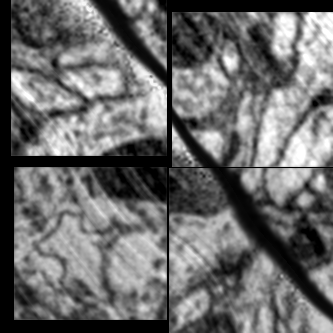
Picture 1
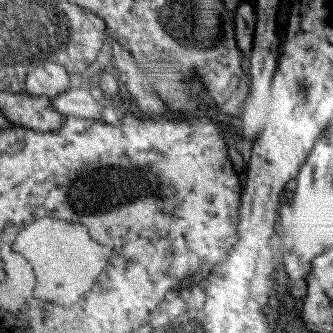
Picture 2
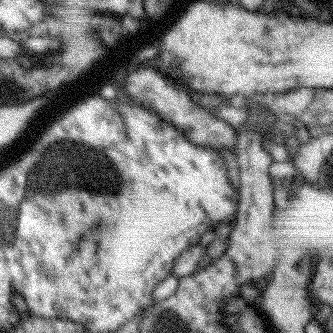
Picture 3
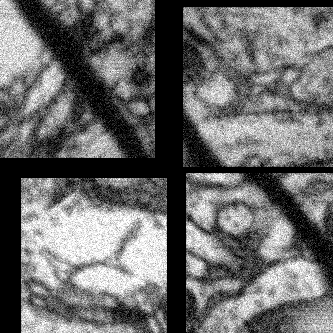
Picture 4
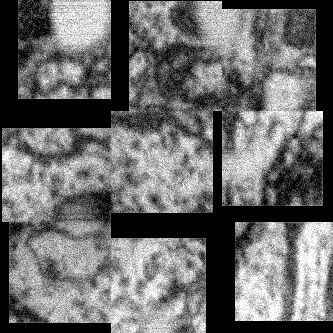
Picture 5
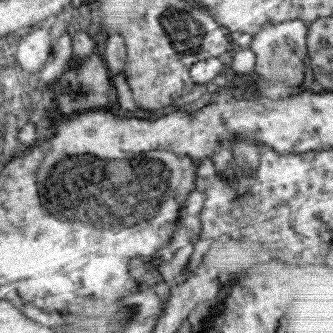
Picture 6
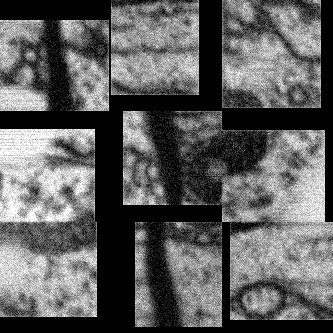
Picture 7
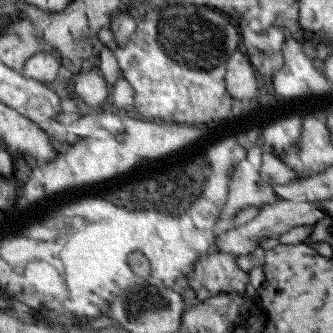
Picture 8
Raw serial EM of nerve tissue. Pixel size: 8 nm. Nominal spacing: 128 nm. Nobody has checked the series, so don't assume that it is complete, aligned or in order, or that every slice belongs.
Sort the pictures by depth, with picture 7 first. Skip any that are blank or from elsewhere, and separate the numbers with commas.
7, 3, 5, 2, 1, 8, 4, 6

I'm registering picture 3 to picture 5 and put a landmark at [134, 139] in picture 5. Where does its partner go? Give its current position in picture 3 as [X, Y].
[130, 110]

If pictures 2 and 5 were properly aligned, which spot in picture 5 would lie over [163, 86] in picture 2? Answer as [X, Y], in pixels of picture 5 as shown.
[174, 85]

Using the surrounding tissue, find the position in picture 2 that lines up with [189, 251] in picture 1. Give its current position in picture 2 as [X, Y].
[153, 259]

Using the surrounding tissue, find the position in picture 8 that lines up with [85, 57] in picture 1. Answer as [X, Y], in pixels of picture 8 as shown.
[42, 79]

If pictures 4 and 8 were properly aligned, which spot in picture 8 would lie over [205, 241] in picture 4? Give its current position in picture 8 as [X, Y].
[13, 82]

